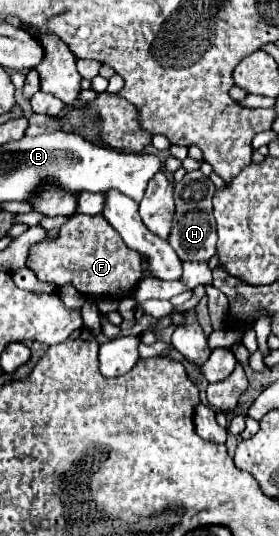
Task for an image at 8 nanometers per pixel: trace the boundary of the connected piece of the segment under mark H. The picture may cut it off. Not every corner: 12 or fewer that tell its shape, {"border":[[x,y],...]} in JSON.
{"border":[[201,170],[175,184],[171,246],[209,260],[217,232],[213,182]]}

